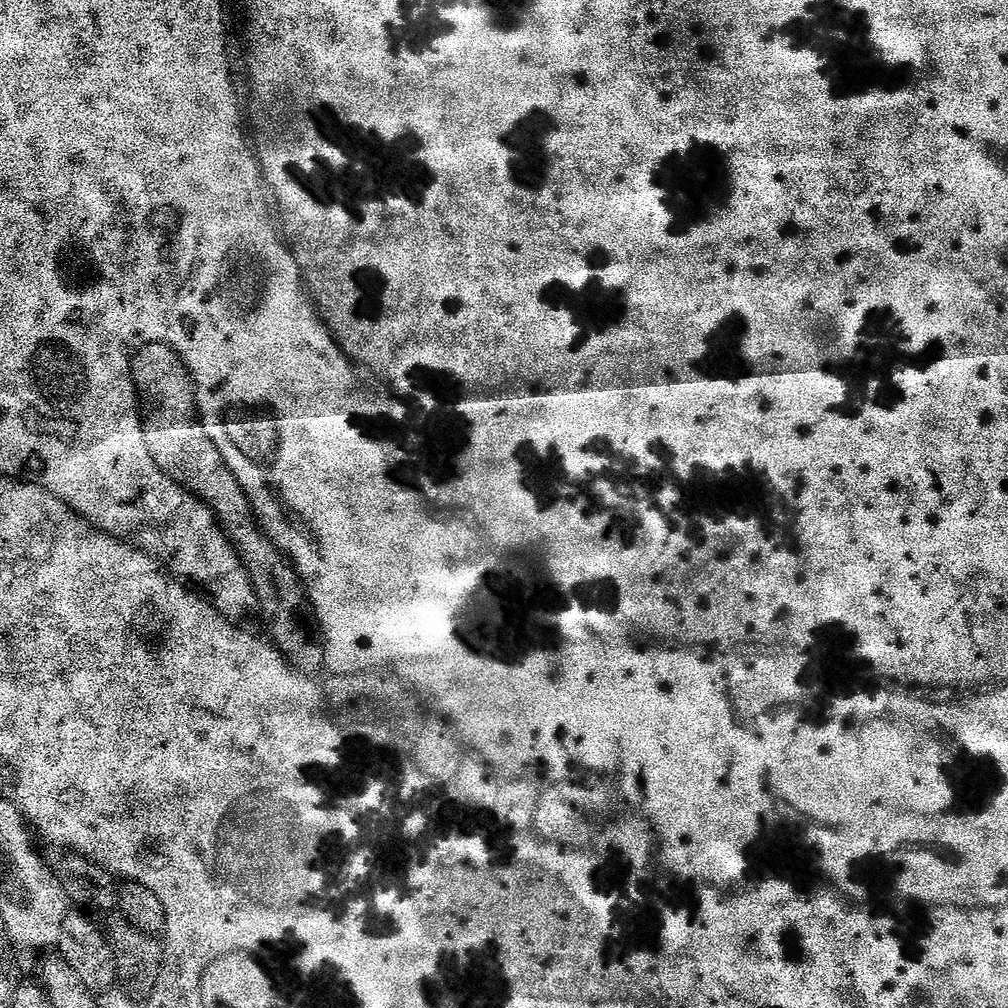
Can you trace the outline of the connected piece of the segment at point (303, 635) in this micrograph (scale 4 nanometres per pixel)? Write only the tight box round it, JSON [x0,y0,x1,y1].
[132,344,328,677]

